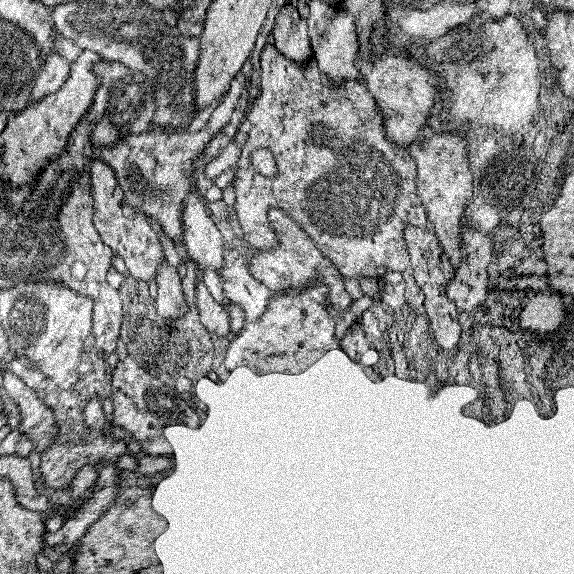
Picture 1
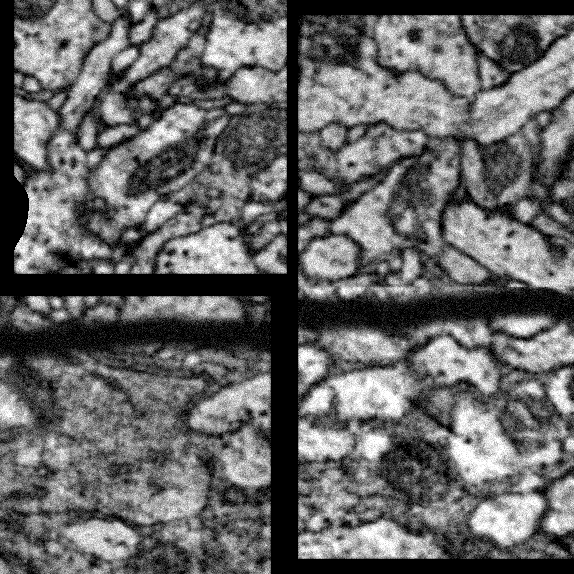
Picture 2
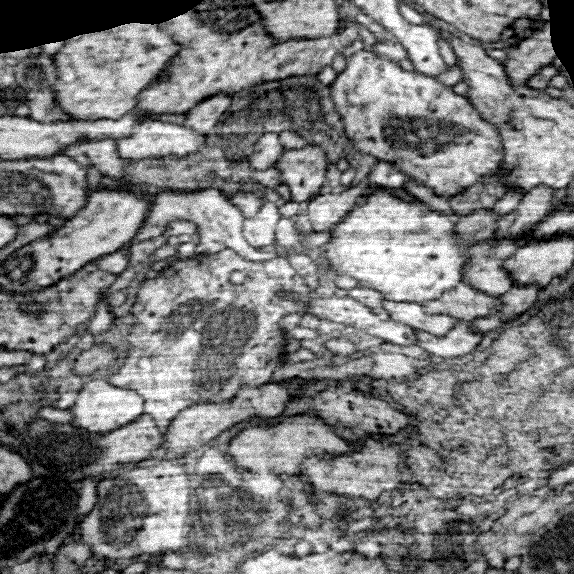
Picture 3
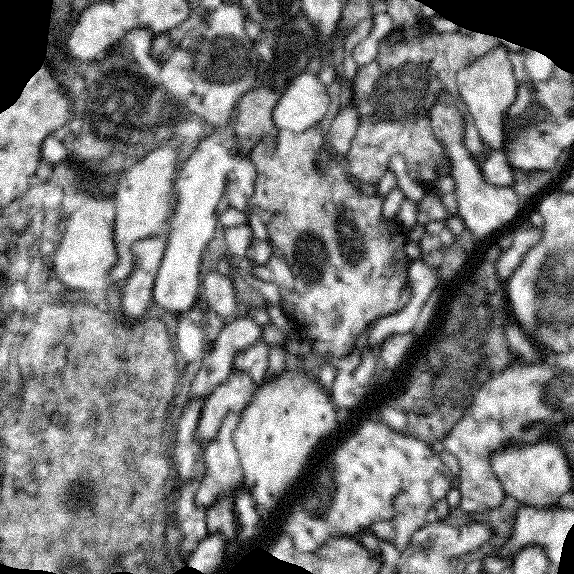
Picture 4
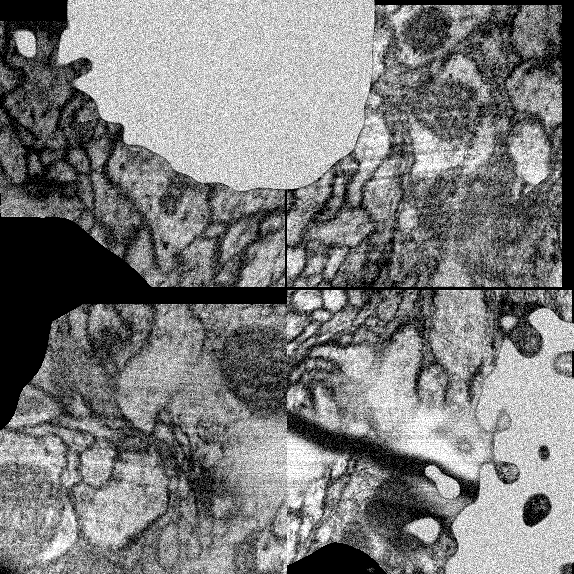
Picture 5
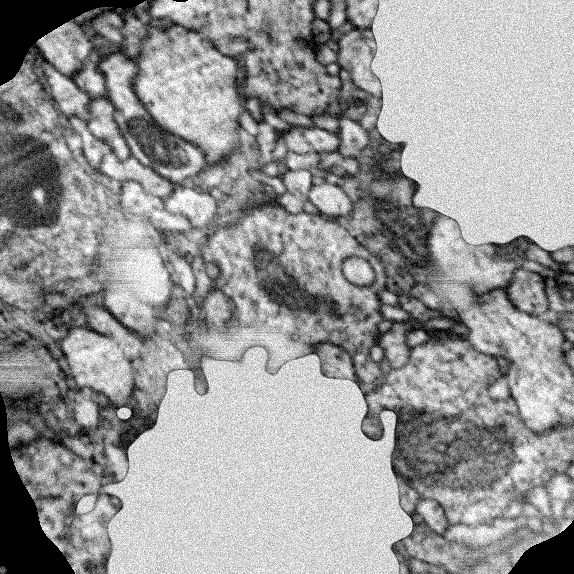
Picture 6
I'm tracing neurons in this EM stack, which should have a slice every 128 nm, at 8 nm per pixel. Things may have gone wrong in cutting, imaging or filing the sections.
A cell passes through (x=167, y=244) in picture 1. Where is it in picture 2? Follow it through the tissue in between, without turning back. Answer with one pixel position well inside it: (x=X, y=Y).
(x=330, y=207)

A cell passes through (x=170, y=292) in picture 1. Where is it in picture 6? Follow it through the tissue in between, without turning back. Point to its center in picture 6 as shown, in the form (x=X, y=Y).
(x=302, y=140)

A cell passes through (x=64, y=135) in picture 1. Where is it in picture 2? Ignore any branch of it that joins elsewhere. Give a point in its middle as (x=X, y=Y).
(x=411, y=32)

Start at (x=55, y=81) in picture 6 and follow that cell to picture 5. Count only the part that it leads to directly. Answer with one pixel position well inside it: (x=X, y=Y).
(x=313, y=512)

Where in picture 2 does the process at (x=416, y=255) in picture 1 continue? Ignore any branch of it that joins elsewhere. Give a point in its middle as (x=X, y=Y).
(x=259, y=402)

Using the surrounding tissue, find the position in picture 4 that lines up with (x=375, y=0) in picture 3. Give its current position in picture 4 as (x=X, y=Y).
(x=489, y=525)

